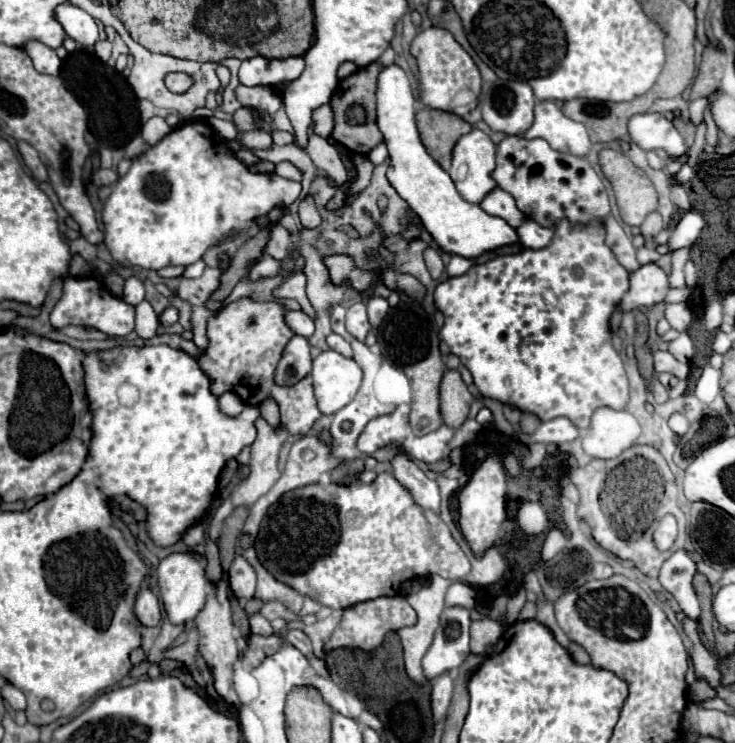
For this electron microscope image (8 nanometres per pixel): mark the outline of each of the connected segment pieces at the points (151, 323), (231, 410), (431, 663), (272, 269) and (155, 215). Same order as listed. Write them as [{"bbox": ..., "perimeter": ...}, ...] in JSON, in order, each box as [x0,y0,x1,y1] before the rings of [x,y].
[{"bbox":[135,300,159,340],"perimeter":[[[143,300],[141,304],[135,306],[135,312],[137,312],[137,316],[135,316],[135,332],[143,340],[153,338],[155,332],[157,332],[157,326],[159,326],[159,316],[151,308],[151,304],[147,300]]]},{"bbox":[219,392,243,416],"perimeter":[[[225,392],[219,396],[219,406],[227,416],[237,416],[243,410],[243,402],[239,402],[239,396],[233,392]]]},{"bbox":[423,606,471,680],"perimeter":[[[449,606],[441,612],[441,624],[435,632],[433,644],[423,656],[425,678],[431,680],[447,670],[457,670],[467,658],[469,650],[471,610],[463,606]]]},{"bbox":[249,256,281,280],"perimeter":[[[263,256],[259,262],[255,262],[249,270],[249,280],[261,280],[261,278],[271,278],[277,276],[281,268],[281,262],[275,260],[273,256]]]},{"bbox":[103,120,301,270],"perimeter":[[[193,120],[173,128],[161,142],[151,146],[143,156],[135,158],[129,172],[117,180],[111,196],[103,204],[103,244],[119,266],[139,266],[159,270],[165,266],[189,266],[219,238],[233,230],[253,224],[253,218],[267,216],[275,206],[291,206],[301,194],[301,182],[251,172],[227,148],[207,122]]]}]

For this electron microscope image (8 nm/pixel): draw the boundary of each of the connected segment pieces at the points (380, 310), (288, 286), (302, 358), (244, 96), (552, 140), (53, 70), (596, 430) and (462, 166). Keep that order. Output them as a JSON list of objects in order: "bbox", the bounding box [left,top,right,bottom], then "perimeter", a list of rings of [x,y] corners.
[{"bbox":[367,296,389,328],"perimeter":[[[371,296],[371,298],[367,300],[367,314],[369,314],[369,322],[371,322],[373,328],[377,328],[377,326],[381,324],[381,320],[383,320],[385,314],[387,314],[387,310],[389,310],[389,304],[387,304],[387,300],[381,298],[381,296]]]},{"bbox":[273,274,315,318],"perimeter":[[[303,274],[291,276],[289,280],[285,280],[281,286],[277,286],[277,288],[273,290],[273,296],[275,296],[275,298],[295,298],[295,300],[301,304],[303,312],[305,312],[307,316],[315,318],[315,310],[311,308],[309,300],[307,300],[307,294],[305,294],[305,282],[307,282],[307,280],[305,280]]]},{"bbox":[275,336,311,386],"perimeter":[[[293,336],[285,346],[285,352],[277,364],[275,384],[293,386],[311,374],[311,354],[309,340],[303,336]]]},{"bbox":[235,84,283,122],"perimeter":[[[239,84],[235,88],[235,98],[241,106],[251,108],[259,114],[261,120],[271,122],[271,114],[277,112],[283,104],[281,92],[273,86],[243,86]]]},{"bbox":[523,100,591,156],"perimeter":[[[551,100],[535,104],[535,122],[523,136],[527,140],[543,138],[557,152],[569,152],[573,156],[587,156],[591,148],[585,126],[567,118]]]},{"bbox":[25,42,61,76],"perimeter":[[[27,42],[25,44],[25,52],[31,56],[37,72],[41,74],[49,74],[49,76],[59,76],[61,70],[61,60],[55,54],[55,50],[47,48],[41,42]]]},{"bbox":[583,408,639,458],"perimeter":[[[599,408],[591,416],[589,428],[583,430],[583,450],[593,458],[617,458],[639,438],[639,422],[625,410]]]},{"bbox":[449,128,497,204],"perimeter":[[[473,128],[461,136],[453,148],[449,175],[453,178],[463,200],[479,204],[497,182],[491,178],[495,170],[495,144],[491,138]]]}]

